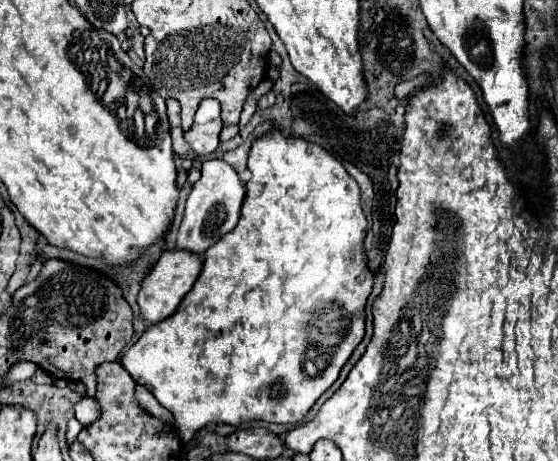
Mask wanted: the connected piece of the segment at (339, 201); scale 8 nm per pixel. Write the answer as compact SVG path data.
M280 130L266 132L252 142L248 154L248 170L252 178L246 184L246 200L242 206L242 218L234 230L224 234L214 246L210 246L204 254L204 268L198 280L194 282L192 290L184 296L178 310L168 316L164 322L152 324L144 330L134 346L130 346L122 356L122 368L134 378L136 384L146 386L154 398L172 412L174 426L180 432L182 442L188 442L194 432L204 428L208 422L224 422L238 426L242 422L262 420L262 422L276 422L276 424L294 424L304 418L310 406L336 382L342 366L352 356L354 348L364 338L364 306L374 286L374 274L368 268L366 252L364 252L364 238L366 238L366 216L360 208L360 190L356 180L344 170L342 162L326 152L322 146L312 144L304 138L286 136Z

